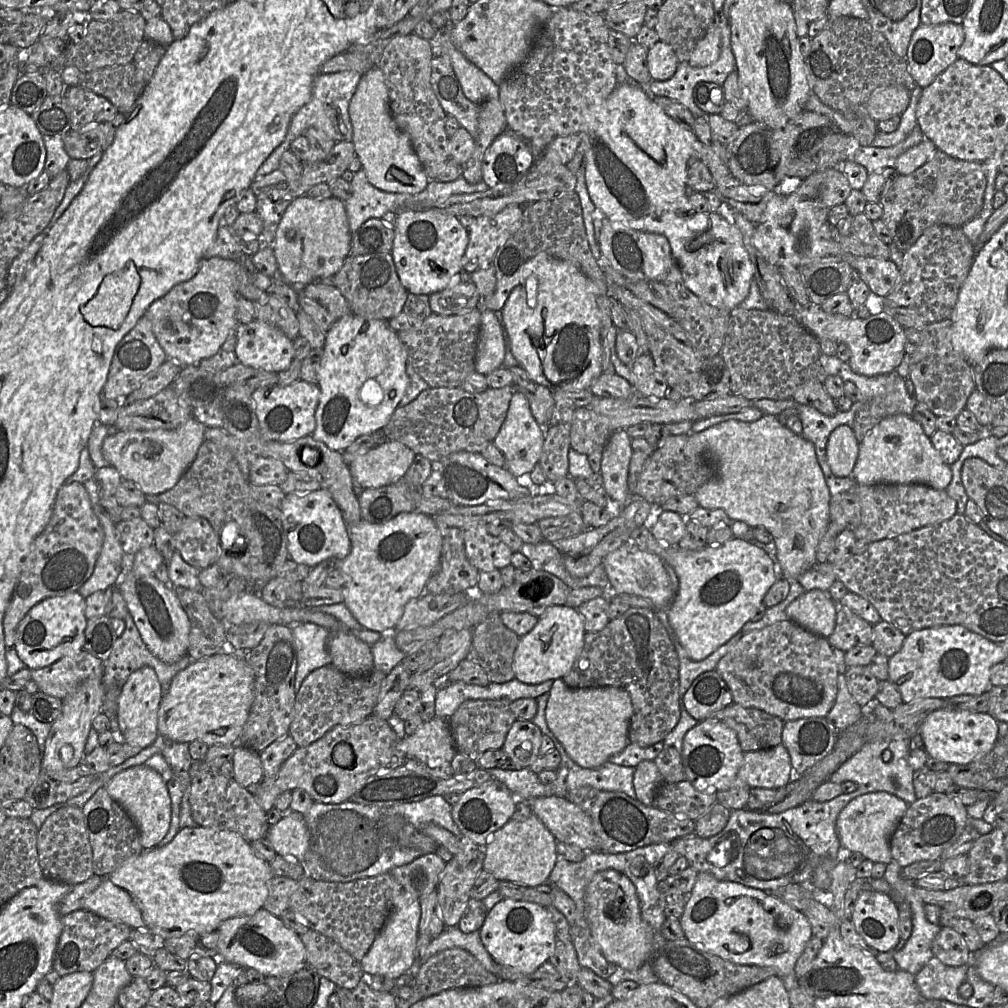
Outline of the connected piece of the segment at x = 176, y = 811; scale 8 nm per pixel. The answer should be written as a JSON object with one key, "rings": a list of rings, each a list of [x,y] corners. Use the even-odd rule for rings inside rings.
{"rings":[[[167,740],[161,754],[173,771],[173,778],[167,782],[167,789],[171,799],[171,821],[166,836],[155,848],[171,842],[180,829],[183,791],[190,786],[190,768],[194,762],[189,753],[188,743]]]}

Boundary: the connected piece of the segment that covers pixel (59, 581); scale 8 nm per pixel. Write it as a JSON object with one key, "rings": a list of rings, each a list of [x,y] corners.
{"rings":[[[83,483],[63,484],[56,495],[52,514],[31,544],[23,570],[3,616],[6,648],[14,648],[19,622],[38,602],[54,596],[77,592],[93,573],[102,548],[104,532],[93,511]]]}

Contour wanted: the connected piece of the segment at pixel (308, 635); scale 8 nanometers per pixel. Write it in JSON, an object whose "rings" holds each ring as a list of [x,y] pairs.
{"rings":[[[306,622],[298,623],[292,629],[297,648],[297,669],[295,674],[294,689],[297,692],[303,680],[314,670],[331,664],[327,643],[331,632],[316,625]]]}

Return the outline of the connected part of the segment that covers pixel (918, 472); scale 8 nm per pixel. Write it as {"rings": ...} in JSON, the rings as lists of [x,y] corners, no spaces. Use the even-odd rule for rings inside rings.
{"rings":[[[895,414],[882,419],[860,442],[851,478],[856,485],[924,484],[945,490],[951,482],[952,472],[921,425],[912,416]]]}

